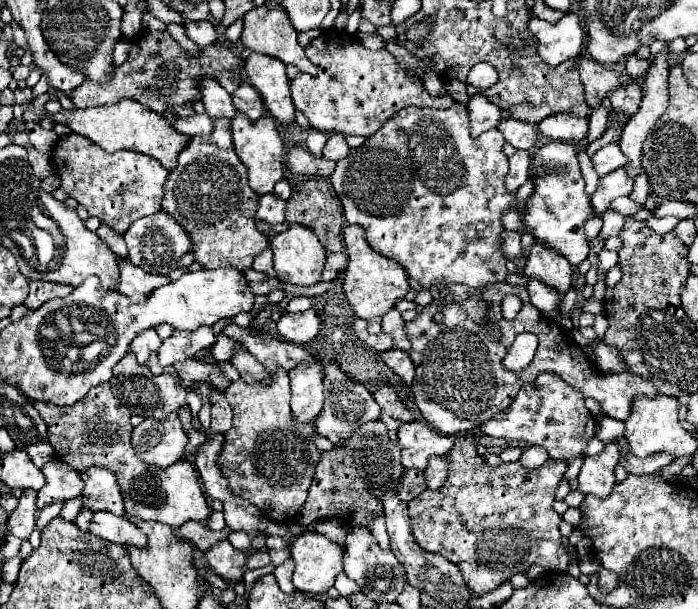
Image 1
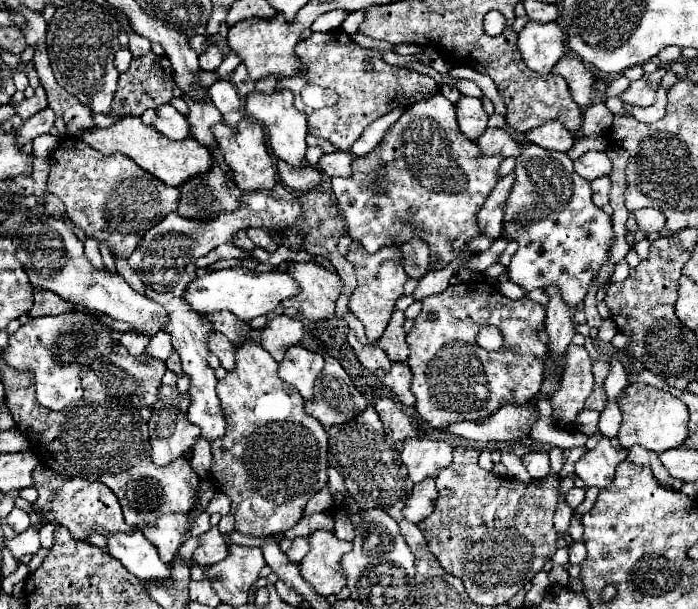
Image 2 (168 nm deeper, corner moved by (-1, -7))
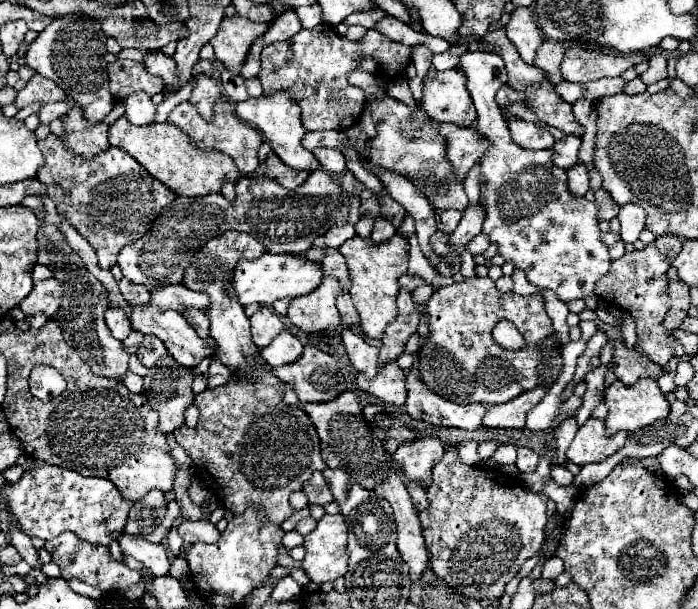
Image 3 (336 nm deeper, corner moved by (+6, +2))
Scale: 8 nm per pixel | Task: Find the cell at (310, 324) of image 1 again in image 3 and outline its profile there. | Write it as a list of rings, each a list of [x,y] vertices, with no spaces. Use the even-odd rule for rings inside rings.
[[[262,306],[258,312],[254,312],[250,316],[250,324],[252,324],[252,340],[258,348],[266,348],[284,330],[280,316],[268,306]]]

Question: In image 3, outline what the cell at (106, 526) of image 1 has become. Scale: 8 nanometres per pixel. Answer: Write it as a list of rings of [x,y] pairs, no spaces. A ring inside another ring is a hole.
[[[122,532],[120,538],[120,550],[132,558],[136,558],[138,562],[144,564],[144,568],[148,568],[154,576],[164,576],[170,570],[170,560],[168,554],[164,550],[162,544],[152,544],[144,538],[132,536],[128,532]]]

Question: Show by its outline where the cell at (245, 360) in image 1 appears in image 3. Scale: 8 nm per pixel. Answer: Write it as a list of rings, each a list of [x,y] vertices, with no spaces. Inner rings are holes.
[[[192,308],[192,312],[184,312],[184,318],[188,320],[188,324],[192,324],[192,328],[196,330],[196,334],[198,334],[202,340],[206,340],[206,338],[208,338],[210,320],[208,320],[208,316],[206,316],[204,312],[200,312],[200,310],[194,310],[194,308]]]

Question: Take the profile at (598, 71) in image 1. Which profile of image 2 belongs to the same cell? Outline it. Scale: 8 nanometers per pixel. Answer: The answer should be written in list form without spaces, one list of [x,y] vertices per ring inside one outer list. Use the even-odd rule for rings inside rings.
[[[565,55],[563,59],[555,63],[555,69],[551,73],[561,75],[567,81],[571,97],[579,107],[585,109],[587,105],[591,105],[593,91],[595,91],[593,77],[591,77],[591,71],[585,67],[585,63],[579,57]]]

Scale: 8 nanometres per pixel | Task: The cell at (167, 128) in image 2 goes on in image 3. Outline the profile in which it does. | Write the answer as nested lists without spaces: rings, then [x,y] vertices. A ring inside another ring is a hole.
[[[138,92],[138,94],[132,94],[128,98],[122,100],[126,104],[126,118],[132,122],[132,124],[138,124],[138,126],[146,126],[146,124],[154,124],[154,118],[156,118],[156,104],[152,102],[152,98],[144,92]]]

